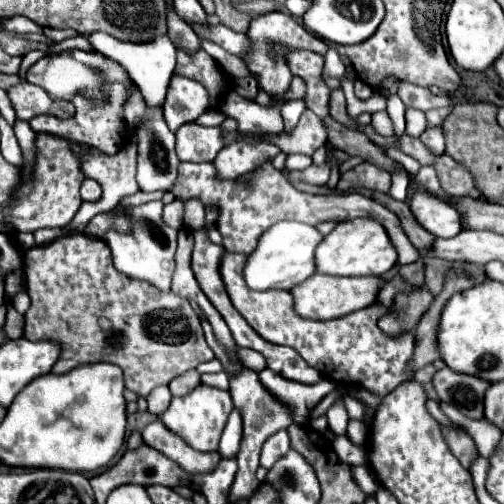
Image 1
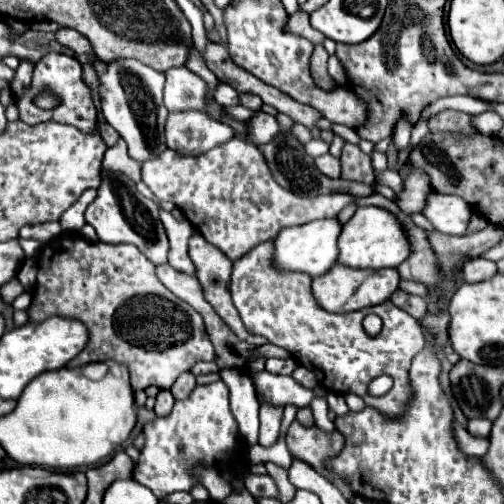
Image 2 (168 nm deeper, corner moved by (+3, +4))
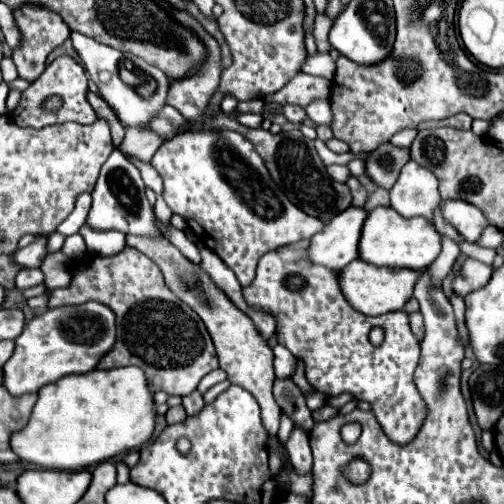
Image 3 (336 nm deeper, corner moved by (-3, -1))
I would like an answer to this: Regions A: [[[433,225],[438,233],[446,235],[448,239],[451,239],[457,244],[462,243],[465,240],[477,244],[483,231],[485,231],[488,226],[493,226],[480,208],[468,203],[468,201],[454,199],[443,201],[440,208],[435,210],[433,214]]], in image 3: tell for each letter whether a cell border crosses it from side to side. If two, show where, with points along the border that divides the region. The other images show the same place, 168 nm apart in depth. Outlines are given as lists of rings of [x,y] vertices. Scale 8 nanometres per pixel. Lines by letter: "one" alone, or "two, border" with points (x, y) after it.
A: two, border (441, 207), (442, 215), (465, 239)

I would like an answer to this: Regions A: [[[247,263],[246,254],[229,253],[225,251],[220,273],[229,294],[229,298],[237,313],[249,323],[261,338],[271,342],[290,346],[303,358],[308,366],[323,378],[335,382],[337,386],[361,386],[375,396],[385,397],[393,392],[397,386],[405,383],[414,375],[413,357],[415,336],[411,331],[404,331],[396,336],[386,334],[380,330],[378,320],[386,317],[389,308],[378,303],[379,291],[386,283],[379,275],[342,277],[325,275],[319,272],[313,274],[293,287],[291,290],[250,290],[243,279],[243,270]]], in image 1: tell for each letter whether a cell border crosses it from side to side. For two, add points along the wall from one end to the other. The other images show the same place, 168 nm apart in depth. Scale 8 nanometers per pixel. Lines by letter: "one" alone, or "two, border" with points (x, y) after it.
A: two, border (290, 290), (294, 309), (301, 315), (312, 319), (324, 320), (340, 317), (376, 302)

